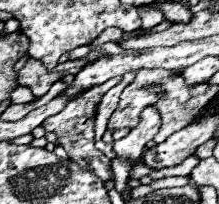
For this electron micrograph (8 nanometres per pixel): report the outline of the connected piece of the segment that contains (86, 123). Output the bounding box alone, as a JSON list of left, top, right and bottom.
[41,77,121,181]

